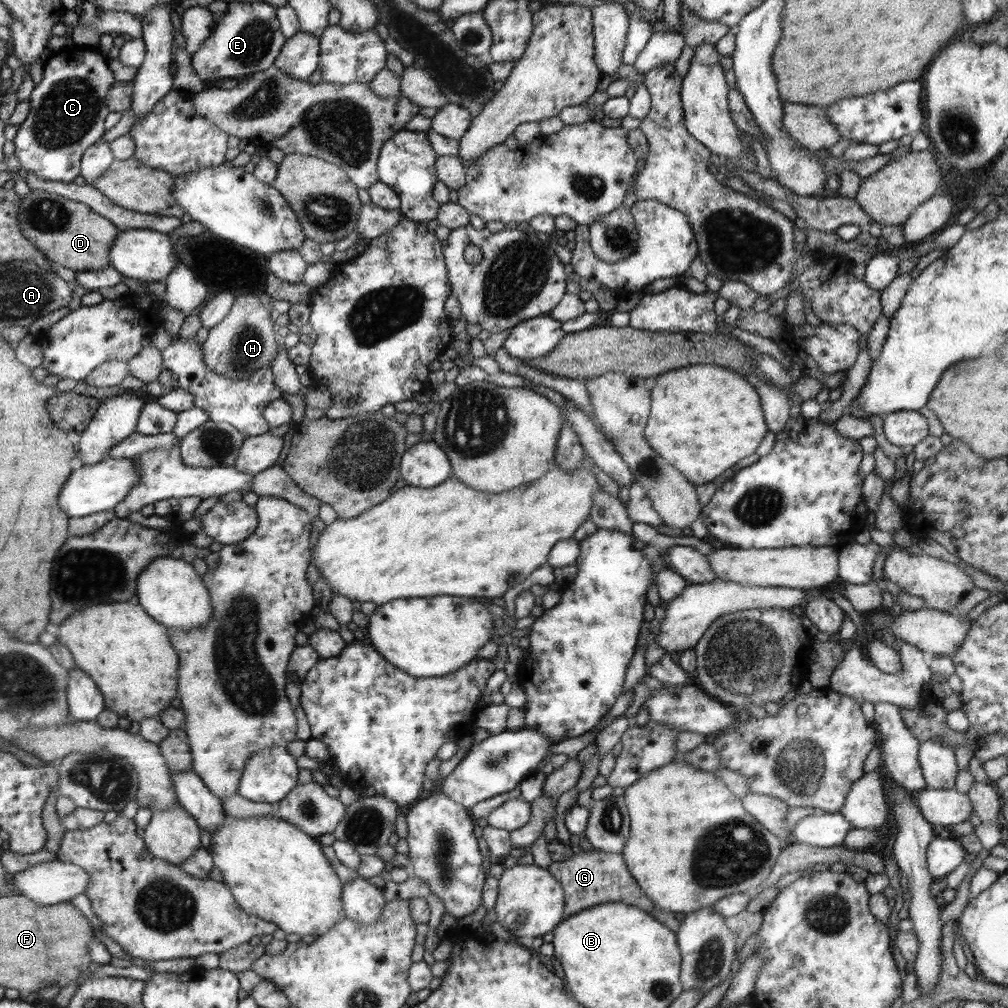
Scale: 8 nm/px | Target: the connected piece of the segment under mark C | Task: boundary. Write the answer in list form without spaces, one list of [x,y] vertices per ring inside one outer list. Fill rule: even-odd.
[[[65,45],[61,49],[52,50],[49,59],[43,62],[42,80],[35,84],[31,96],[30,114],[19,124],[14,136],[14,155],[22,169],[32,171],[38,178],[67,184],[81,172],[81,159],[87,148],[104,134],[104,121],[110,112],[105,98],[117,80],[114,80],[112,69],[102,54],[94,50],[82,50],[82,46]]]

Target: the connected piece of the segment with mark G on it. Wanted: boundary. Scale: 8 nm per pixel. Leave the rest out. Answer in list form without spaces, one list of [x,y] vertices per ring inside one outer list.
[[[595,849],[591,852],[582,850],[579,854],[574,854],[572,858],[562,860],[562,862],[552,862],[548,870],[558,877],[564,890],[566,890],[566,900],[564,902],[565,919],[583,909],[595,907],[597,904],[614,902],[626,903],[640,908],[640,910],[648,912],[650,916],[656,916],[656,920],[659,920],[674,932],[679,927],[680,922],[675,913],[656,908],[652,904],[652,900],[648,900],[648,896],[642,892],[642,888],[630,876],[630,872],[628,872],[628,868],[626,868],[626,864],[624,864],[620,854],[601,852]]]

